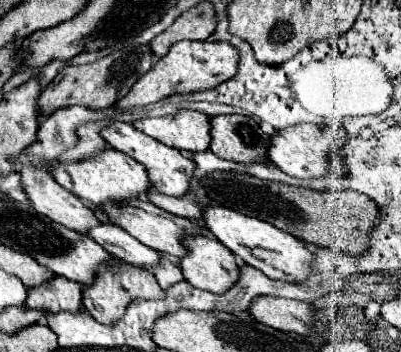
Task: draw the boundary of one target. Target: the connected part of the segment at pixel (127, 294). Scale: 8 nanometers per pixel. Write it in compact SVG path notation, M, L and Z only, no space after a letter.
M121 260L111 270L101 270L97 280L91 286L83 288L83 306L97 322L105 326L113 326L117 318L125 314L127 306L135 300L163 300L163 290L149 270L135 268Z

